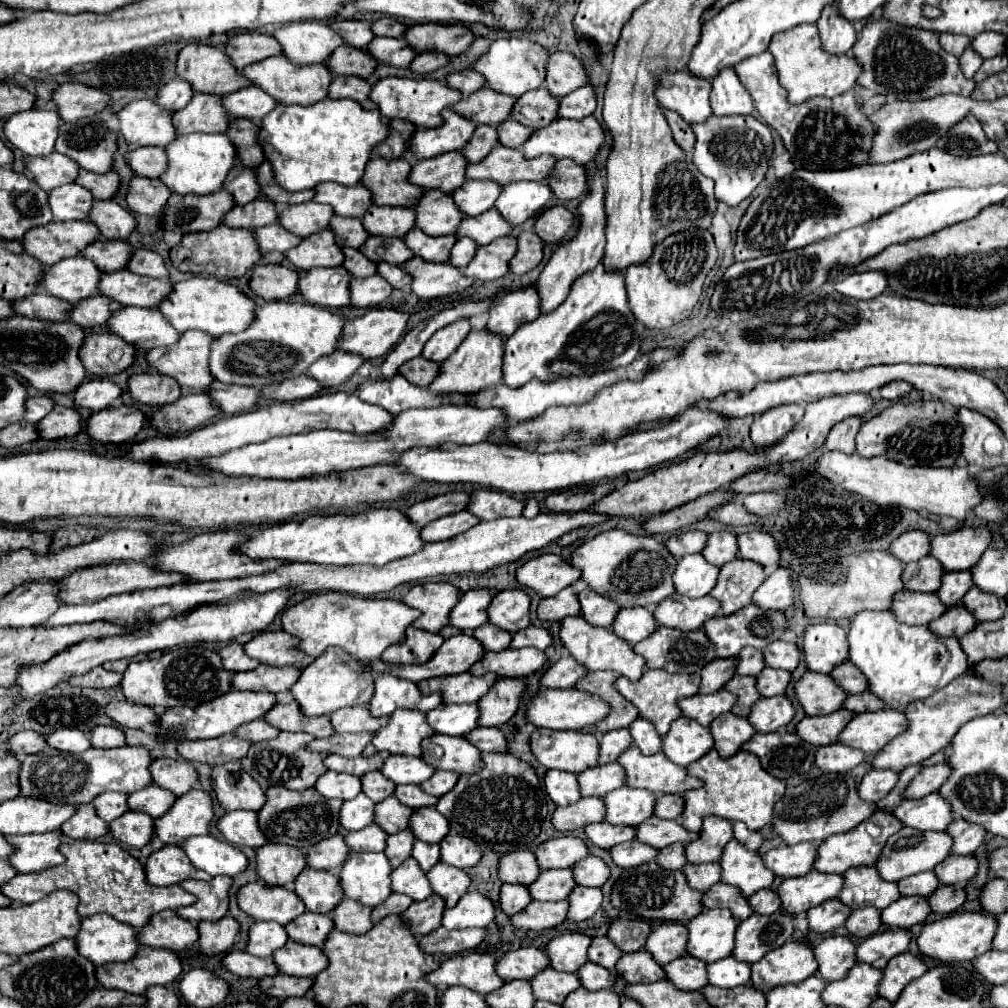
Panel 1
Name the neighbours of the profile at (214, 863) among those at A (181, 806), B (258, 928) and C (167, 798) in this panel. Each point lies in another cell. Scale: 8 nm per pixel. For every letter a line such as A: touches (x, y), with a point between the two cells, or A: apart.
A: touches (194, 835)
B: apart
C: apart

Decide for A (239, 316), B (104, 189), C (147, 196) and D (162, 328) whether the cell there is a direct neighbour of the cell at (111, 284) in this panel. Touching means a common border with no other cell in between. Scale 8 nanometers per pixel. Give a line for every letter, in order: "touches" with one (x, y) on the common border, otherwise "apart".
A: touches (166, 296)
B: apart
C: apart
D: touches (139, 306)

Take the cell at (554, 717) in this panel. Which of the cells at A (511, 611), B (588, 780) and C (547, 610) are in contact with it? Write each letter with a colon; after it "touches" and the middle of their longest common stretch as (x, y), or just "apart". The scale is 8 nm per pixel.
A: apart
B: apart
C: apart

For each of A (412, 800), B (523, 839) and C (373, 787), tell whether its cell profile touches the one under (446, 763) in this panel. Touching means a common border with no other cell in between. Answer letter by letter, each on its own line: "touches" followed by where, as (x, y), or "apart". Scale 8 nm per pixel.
A: apart
B: touches (476, 772)
C: apart

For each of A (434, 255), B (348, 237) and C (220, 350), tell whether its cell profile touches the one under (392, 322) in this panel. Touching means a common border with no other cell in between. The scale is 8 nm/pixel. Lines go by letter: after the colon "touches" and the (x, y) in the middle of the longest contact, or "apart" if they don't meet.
A: apart
B: apart
C: touches (342, 334)

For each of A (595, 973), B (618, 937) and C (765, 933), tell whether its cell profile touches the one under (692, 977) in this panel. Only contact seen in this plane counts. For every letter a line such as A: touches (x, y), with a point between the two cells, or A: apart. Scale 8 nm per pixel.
A: apart
B: apart
C: apart

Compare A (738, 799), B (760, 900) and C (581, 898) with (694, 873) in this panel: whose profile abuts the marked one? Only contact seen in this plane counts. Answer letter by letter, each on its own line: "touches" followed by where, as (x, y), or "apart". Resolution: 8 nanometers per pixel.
A: apart
B: apart
C: apart

